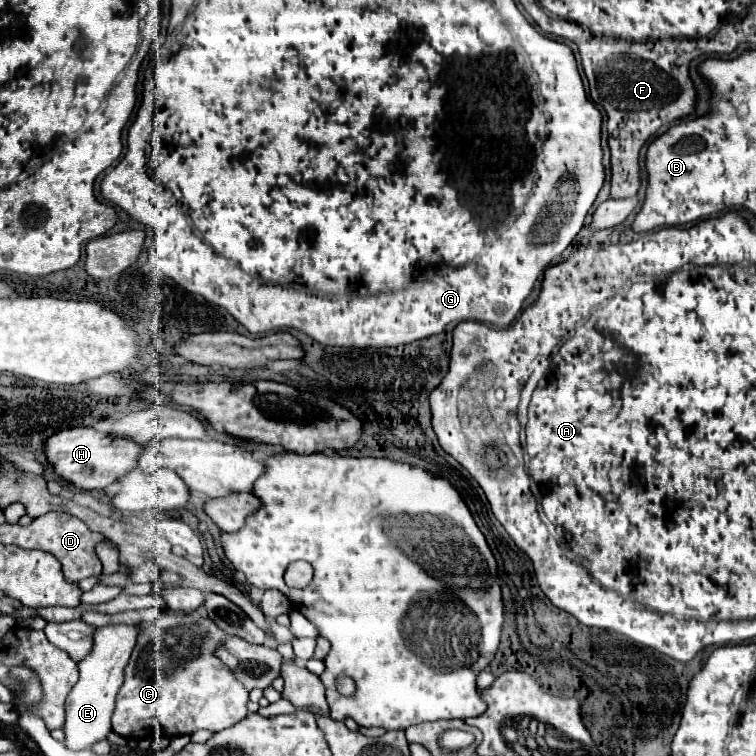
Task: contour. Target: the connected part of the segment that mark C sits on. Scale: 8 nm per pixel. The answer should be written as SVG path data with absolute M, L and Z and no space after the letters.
M158 613L152 623L148 623L140 633L134 653L124 669L124 685L116 697L116 709L112 715L112 731L128 737L140 739L148 729L160 727L168 737L192 735L198 729L222 731L248 715L248 691L236 681L236 677L220 663L214 649L224 641L224 631L214 625L206 615L190 613L186 617L162 615Z

